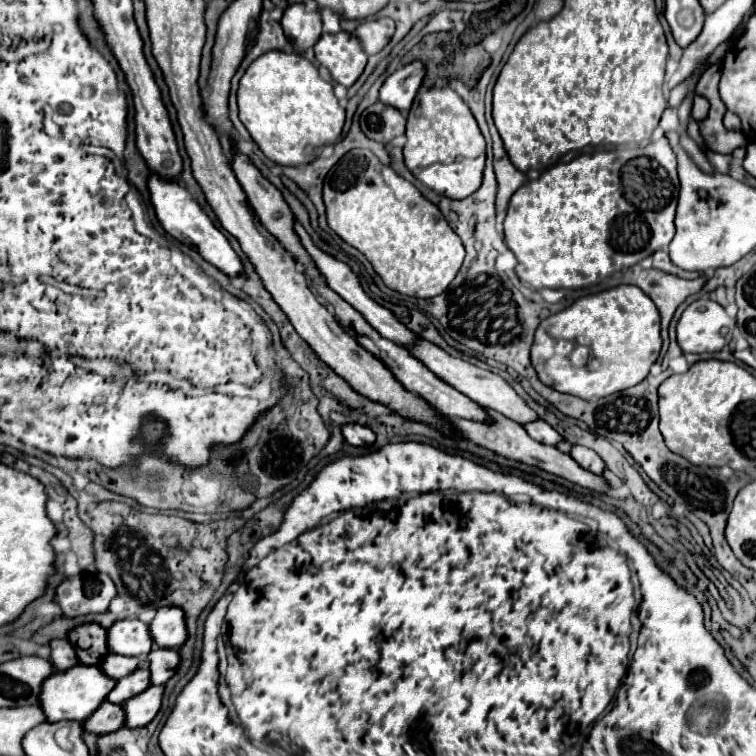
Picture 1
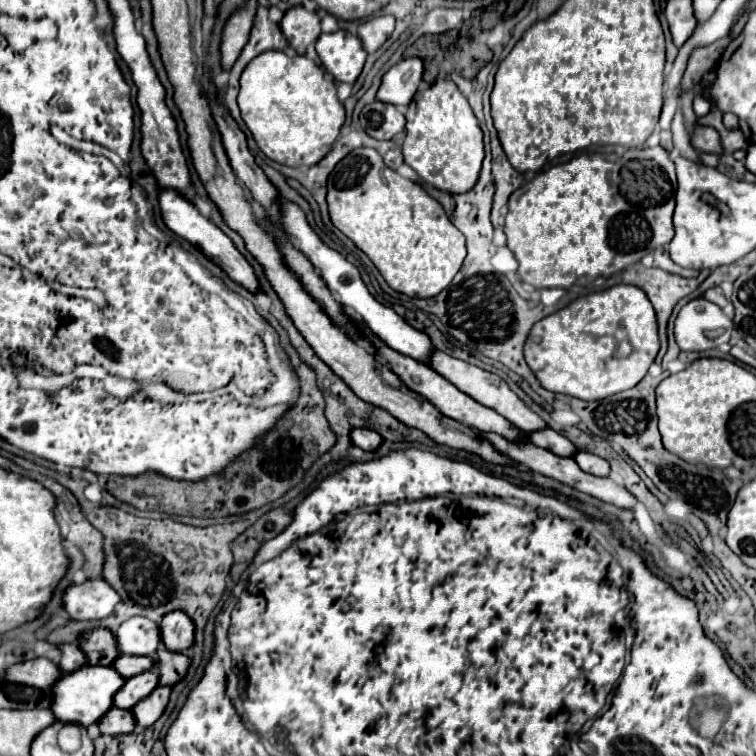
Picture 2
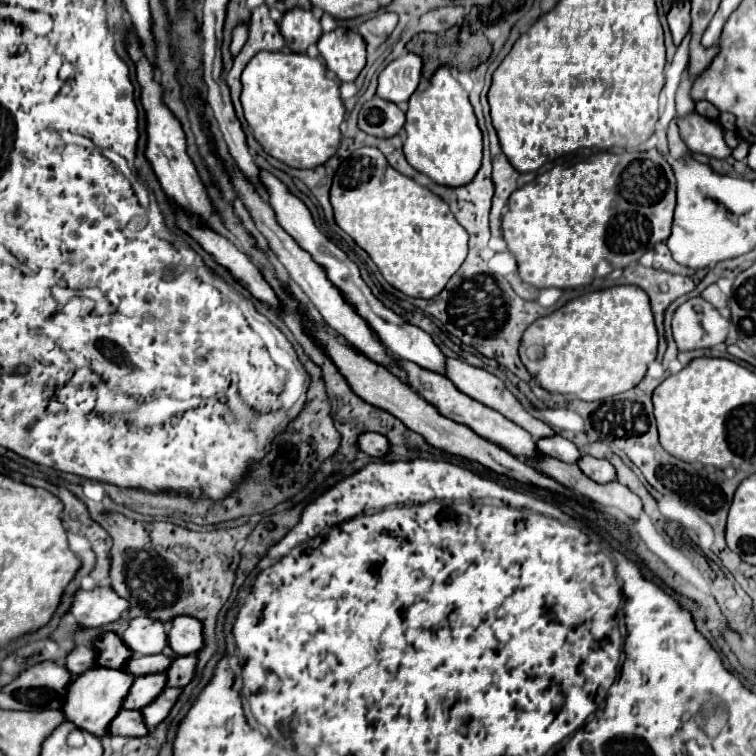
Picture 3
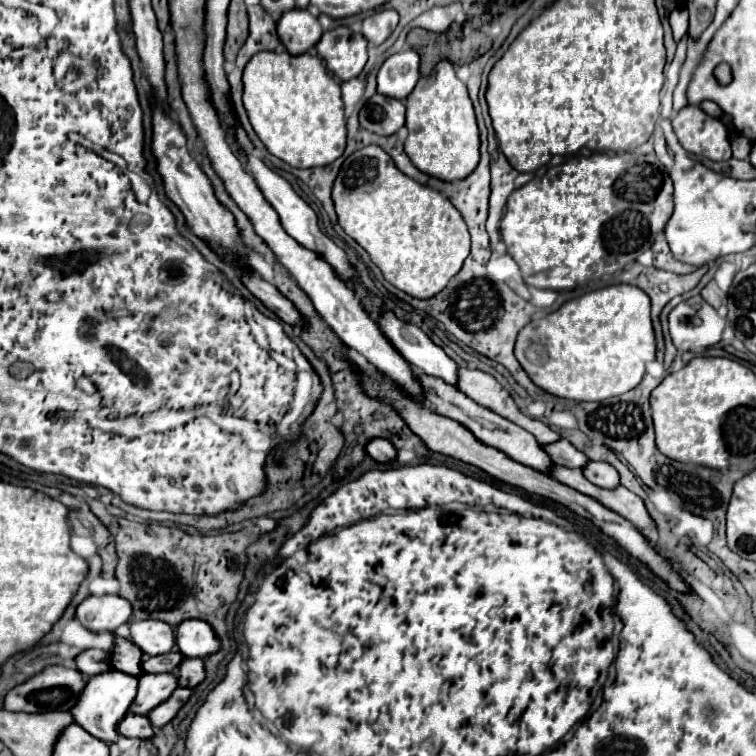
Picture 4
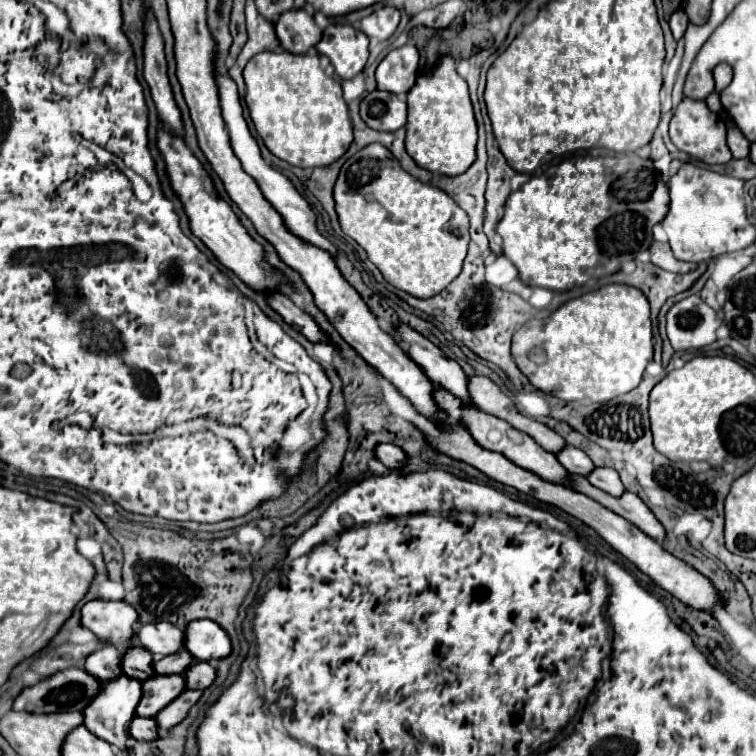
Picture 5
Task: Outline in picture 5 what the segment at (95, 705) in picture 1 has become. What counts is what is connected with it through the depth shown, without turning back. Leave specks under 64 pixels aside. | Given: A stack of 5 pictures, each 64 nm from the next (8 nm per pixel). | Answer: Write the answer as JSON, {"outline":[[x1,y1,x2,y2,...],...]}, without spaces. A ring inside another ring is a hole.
{"outline":[[120,676,120,680,104,682,104,692,100,692,100,696,92,700,92,706,84,710,84,724,88,726,90,732,110,742,114,748,130,750,128,748,128,740,130,740,128,728,130,728,130,722,136,718,136,708,140,704,140,698,142,698,142,684,138,680]]}

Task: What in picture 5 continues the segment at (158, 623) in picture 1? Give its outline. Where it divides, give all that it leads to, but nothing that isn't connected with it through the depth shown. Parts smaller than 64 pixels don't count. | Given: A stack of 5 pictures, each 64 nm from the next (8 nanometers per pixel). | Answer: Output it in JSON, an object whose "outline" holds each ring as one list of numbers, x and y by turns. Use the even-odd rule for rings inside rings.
{"outline":[[196,620,194,624,188,624,184,646,202,662,222,660,232,652,230,636,212,620]]}

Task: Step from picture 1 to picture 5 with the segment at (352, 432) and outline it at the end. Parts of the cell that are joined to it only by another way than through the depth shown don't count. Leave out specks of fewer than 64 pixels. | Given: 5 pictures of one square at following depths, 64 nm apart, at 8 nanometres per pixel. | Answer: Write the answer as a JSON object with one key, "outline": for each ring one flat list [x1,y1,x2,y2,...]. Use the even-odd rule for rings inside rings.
{"outline":[[382,444,380,448,376,448,376,458,390,470,400,470,408,464,406,452,394,444]]}

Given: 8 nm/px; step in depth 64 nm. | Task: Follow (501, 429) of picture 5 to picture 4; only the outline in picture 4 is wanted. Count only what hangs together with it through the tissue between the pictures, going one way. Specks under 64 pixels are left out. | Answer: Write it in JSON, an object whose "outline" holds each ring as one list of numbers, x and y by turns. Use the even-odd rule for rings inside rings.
{"outline":[[420,374,420,384,424,386,424,404,428,404,428,408,440,416,448,416,456,422,460,422,462,426,466,426,482,444,488,444,500,452,504,452,506,456,510,456,512,460,524,464,524,466,530,466,538,472,544,472,544,474,550,474,552,468,554,468,554,462,550,460,550,456,542,450,542,446,536,442,536,438,526,432,524,428,512,424,510,420,494,414,492,410,476,404,474,400,470,400,466,394,462,394,458,388,452,388,450,384,444,384,432,376,424,376]]}

